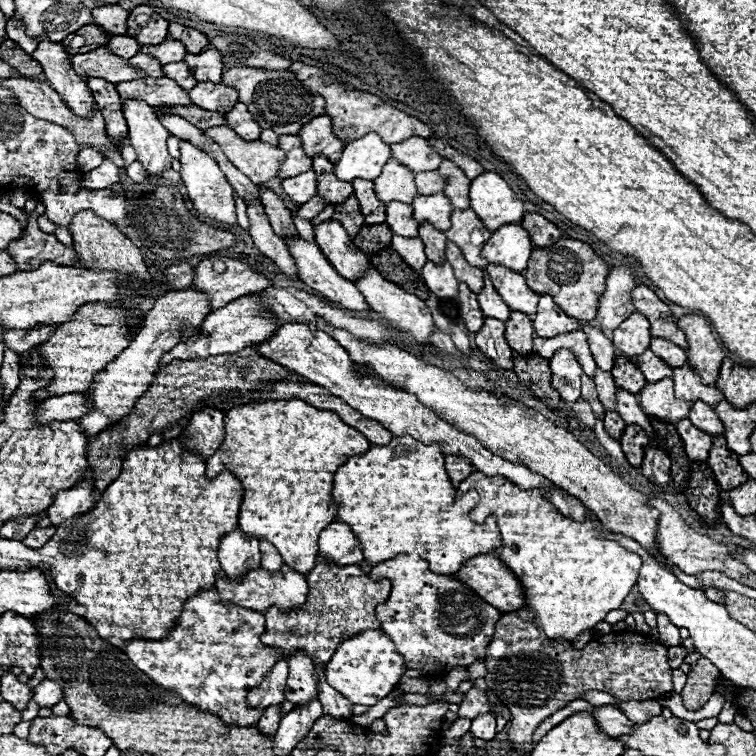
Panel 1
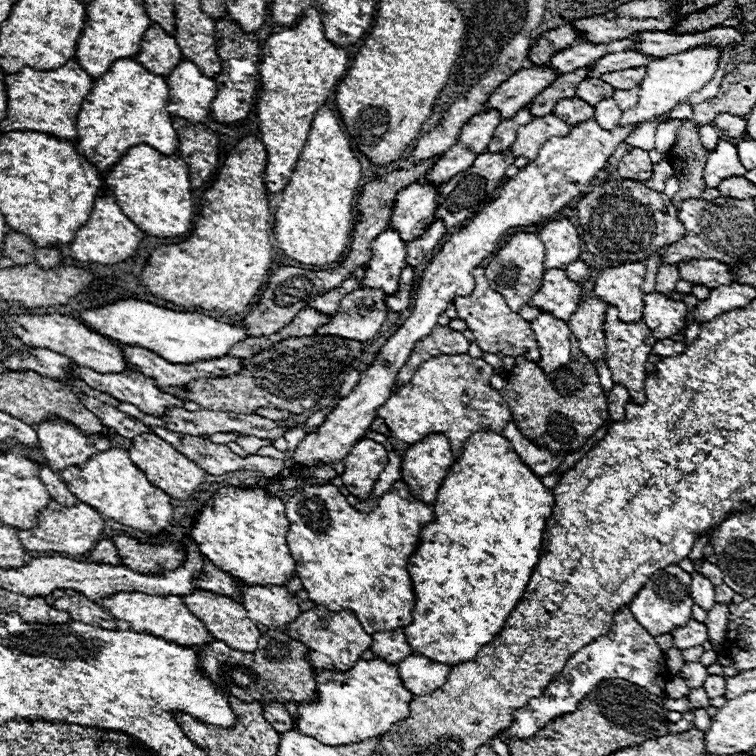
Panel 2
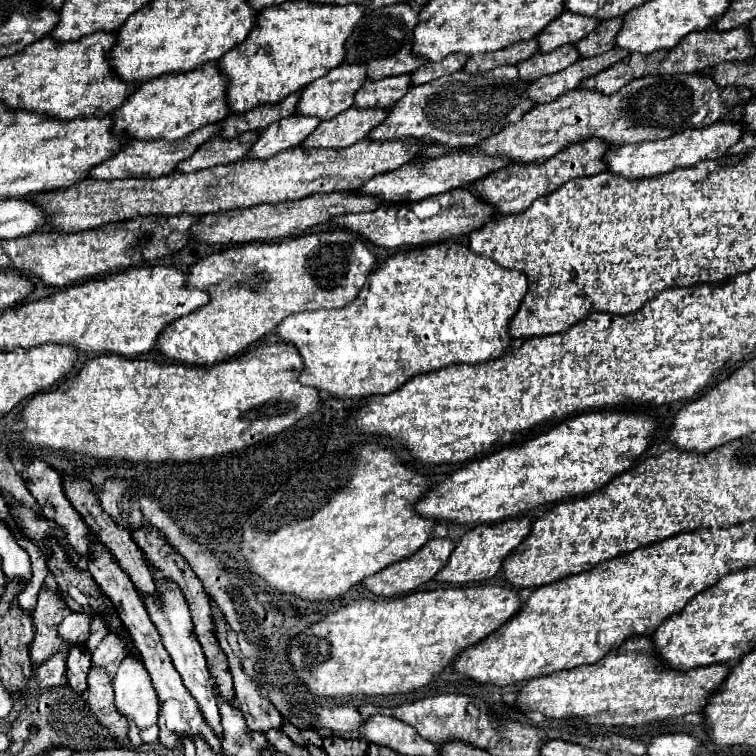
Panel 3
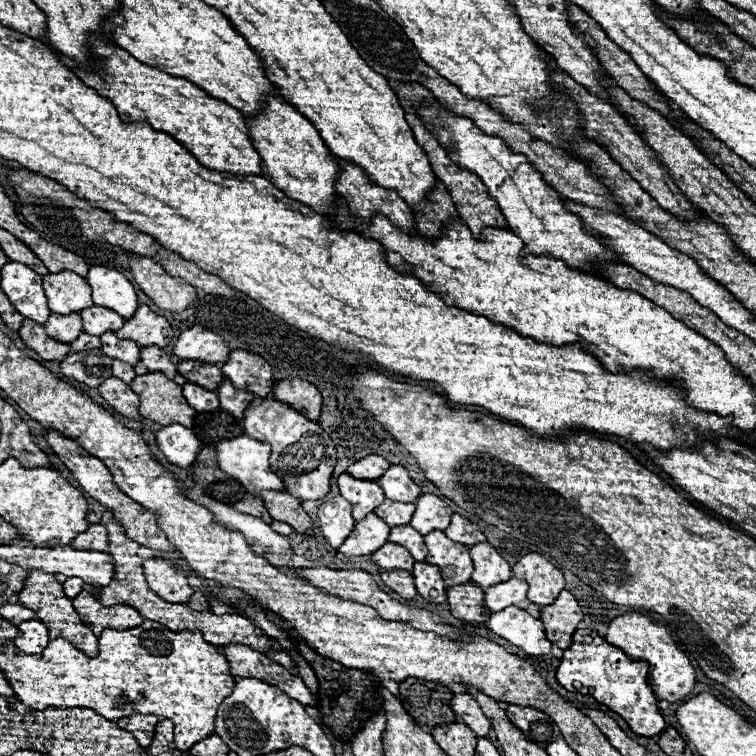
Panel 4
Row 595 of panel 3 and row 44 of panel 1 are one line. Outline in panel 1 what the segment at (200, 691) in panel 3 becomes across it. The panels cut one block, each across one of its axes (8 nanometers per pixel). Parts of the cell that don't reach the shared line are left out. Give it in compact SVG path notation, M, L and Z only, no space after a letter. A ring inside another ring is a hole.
M166 38L162 44L158 46L140 46L142 54L150 54L156 56L156 60L160 60L160 64L170 64L170 62L182 62L186 52L184 52L184 44L180 44L178 40Z

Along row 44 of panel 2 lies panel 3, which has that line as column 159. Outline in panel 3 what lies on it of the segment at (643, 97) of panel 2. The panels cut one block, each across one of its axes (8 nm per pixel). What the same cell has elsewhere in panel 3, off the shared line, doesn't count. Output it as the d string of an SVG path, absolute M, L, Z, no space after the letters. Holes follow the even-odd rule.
M128 656L120 664L112 682L116 692L116 708L120 714L124 714L128 720L134 720L140 730L158 722L158 694L152 686L148 670L138 656Z

